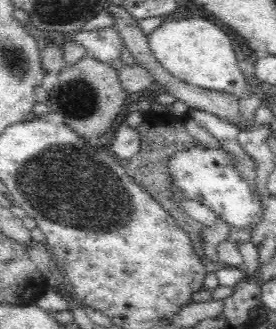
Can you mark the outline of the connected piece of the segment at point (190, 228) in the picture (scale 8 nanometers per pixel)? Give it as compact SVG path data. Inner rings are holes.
M148 111L143 116L143 121L134 128L140 138L140 149L131 160L122 162L124 169L145 192L148 192L175 220L176 223L184 229L189 241L193 244L193 249L197 254L202 253L202 244L204 241L203 227L201 224L193 221L188 215L183 214L170 199L170 190L179 195L179 190L174 188L172 178L168 175L168 158L175 152L193 146L197 141L186 129L182 119L179 119L168 113L157 113Z

